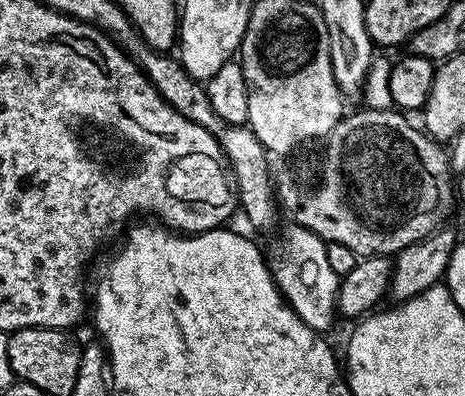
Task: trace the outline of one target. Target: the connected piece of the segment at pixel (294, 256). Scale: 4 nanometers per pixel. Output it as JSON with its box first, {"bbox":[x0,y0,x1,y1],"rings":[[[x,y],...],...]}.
{"bbox":[270,223,340,335],"rings":[[[291,223],[279,241],[275,258],[270,258],[271,275],[275,286],[287,301],[287,306],[302,321],[323,335],[334,321],[337,321],[337,302],[339,300],[340,277],[329,267],[325,243],[315,233],[305,227]]]}

